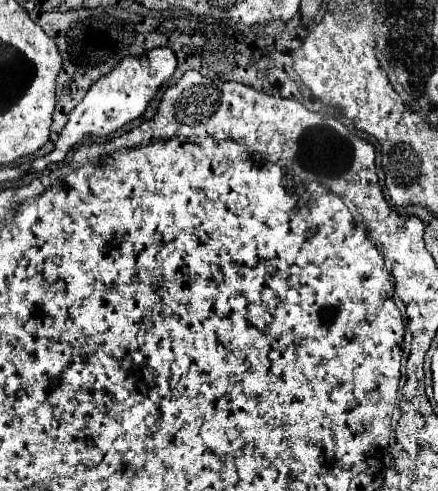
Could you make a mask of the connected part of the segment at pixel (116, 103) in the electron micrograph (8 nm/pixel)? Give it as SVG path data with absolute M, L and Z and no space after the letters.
M155 48L155 50L151 50L139 58L135 58L135 56L123 58L121 64L117 64L117 68L109 76L103 76L101 80L97 80L89 88L85 98L69 112L69 124L65 124L63 132L59 134L55 150L51 154L47 154L47 164L63 162L67 152L77 142L81 142L81 138L85 138L85 136L109 136L115 130L123 128L127 122L139 118L145 112L147 104L157 94L159 86L173 76L175 68L177 68L177 58L175 58L175 52L171 48Z

